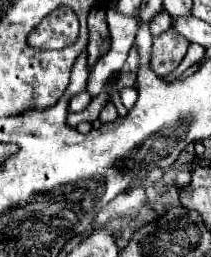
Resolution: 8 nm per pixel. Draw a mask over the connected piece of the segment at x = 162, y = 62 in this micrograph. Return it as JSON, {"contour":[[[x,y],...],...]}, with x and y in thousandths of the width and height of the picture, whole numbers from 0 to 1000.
{"contour":[[[796,113],[758,144],[739,144],[720,167],[720,222],[711,222],[711,253],[730,284],[749,300],[815,284],[872,230],[891,175],[900,167],[863,152],[863,136],[844,136],[825,113]]]}

